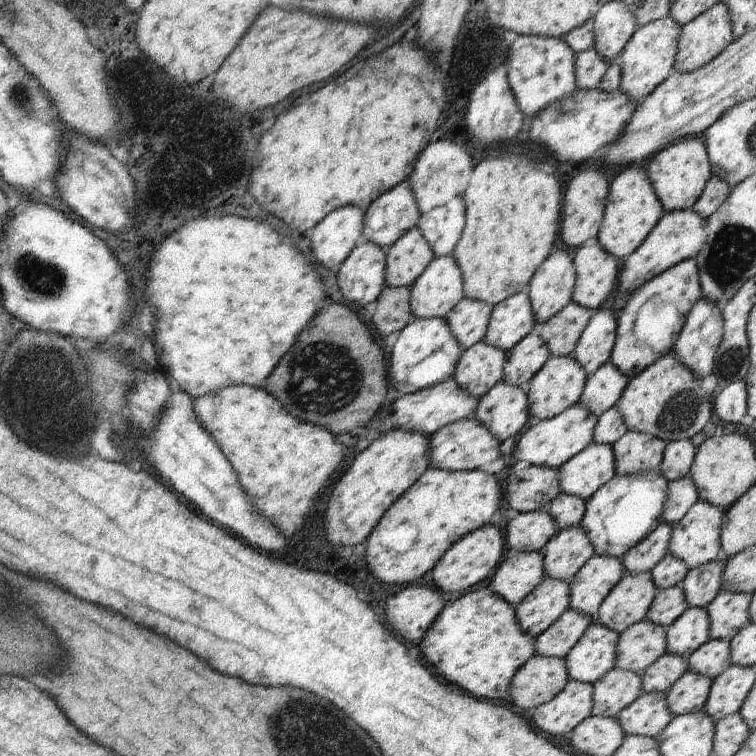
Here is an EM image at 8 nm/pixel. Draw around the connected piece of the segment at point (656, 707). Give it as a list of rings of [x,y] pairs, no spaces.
[[[665,693],[641,694],[616,716],[626,735],[656,738],[674,718],[668,710]]]

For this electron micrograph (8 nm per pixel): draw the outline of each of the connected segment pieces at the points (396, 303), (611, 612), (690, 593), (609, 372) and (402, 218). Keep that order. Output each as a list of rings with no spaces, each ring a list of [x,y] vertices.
[[[384,286],[376,300],[376,309],[372,316],[376,332],[382,338],[387,338],[392,332],[400,332],[416,319],[411,313],[409,300],[409,287]]]
[[[628,573],[605,596],[599,606],[596,622],[620,634],[629,626],[644,620],[657,589],[650,573]]]
[[[726,556],[719,560],[710,561],[700,567],[689,569],[681,580],[681,590],[689,607],[705,607],[716,598],[721,591],[721,576]]]
[[[610,361],[605,362],[586,379],[578,403],[599,417],[604,411],[615,406],[628,381],[629,378]]]
[[[407,180],[381,194],[364,211],[362,240],[383,249],[416,227],[421,215]]]

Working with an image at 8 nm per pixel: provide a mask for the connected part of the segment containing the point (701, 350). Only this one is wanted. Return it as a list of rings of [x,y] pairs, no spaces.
[[[700,298],[688,313],[683,330],[680,331],[679,337],[674,343],[672,352],[675,354],[676,360],[679,360],[680,364],[689,368],[694,373],[694,376],[700,379],[706,378],[708,374],[713,374],[716,351],[722,342],[721,338],[724,334],[723,328],[724,317],[721,307],[712,301]]]

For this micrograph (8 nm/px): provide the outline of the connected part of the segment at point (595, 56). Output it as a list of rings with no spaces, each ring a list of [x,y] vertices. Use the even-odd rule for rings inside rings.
[[[594,48],[576,53],[575,77],[578,89],[598,89],[600,80],[612,64],[605,61]]]

